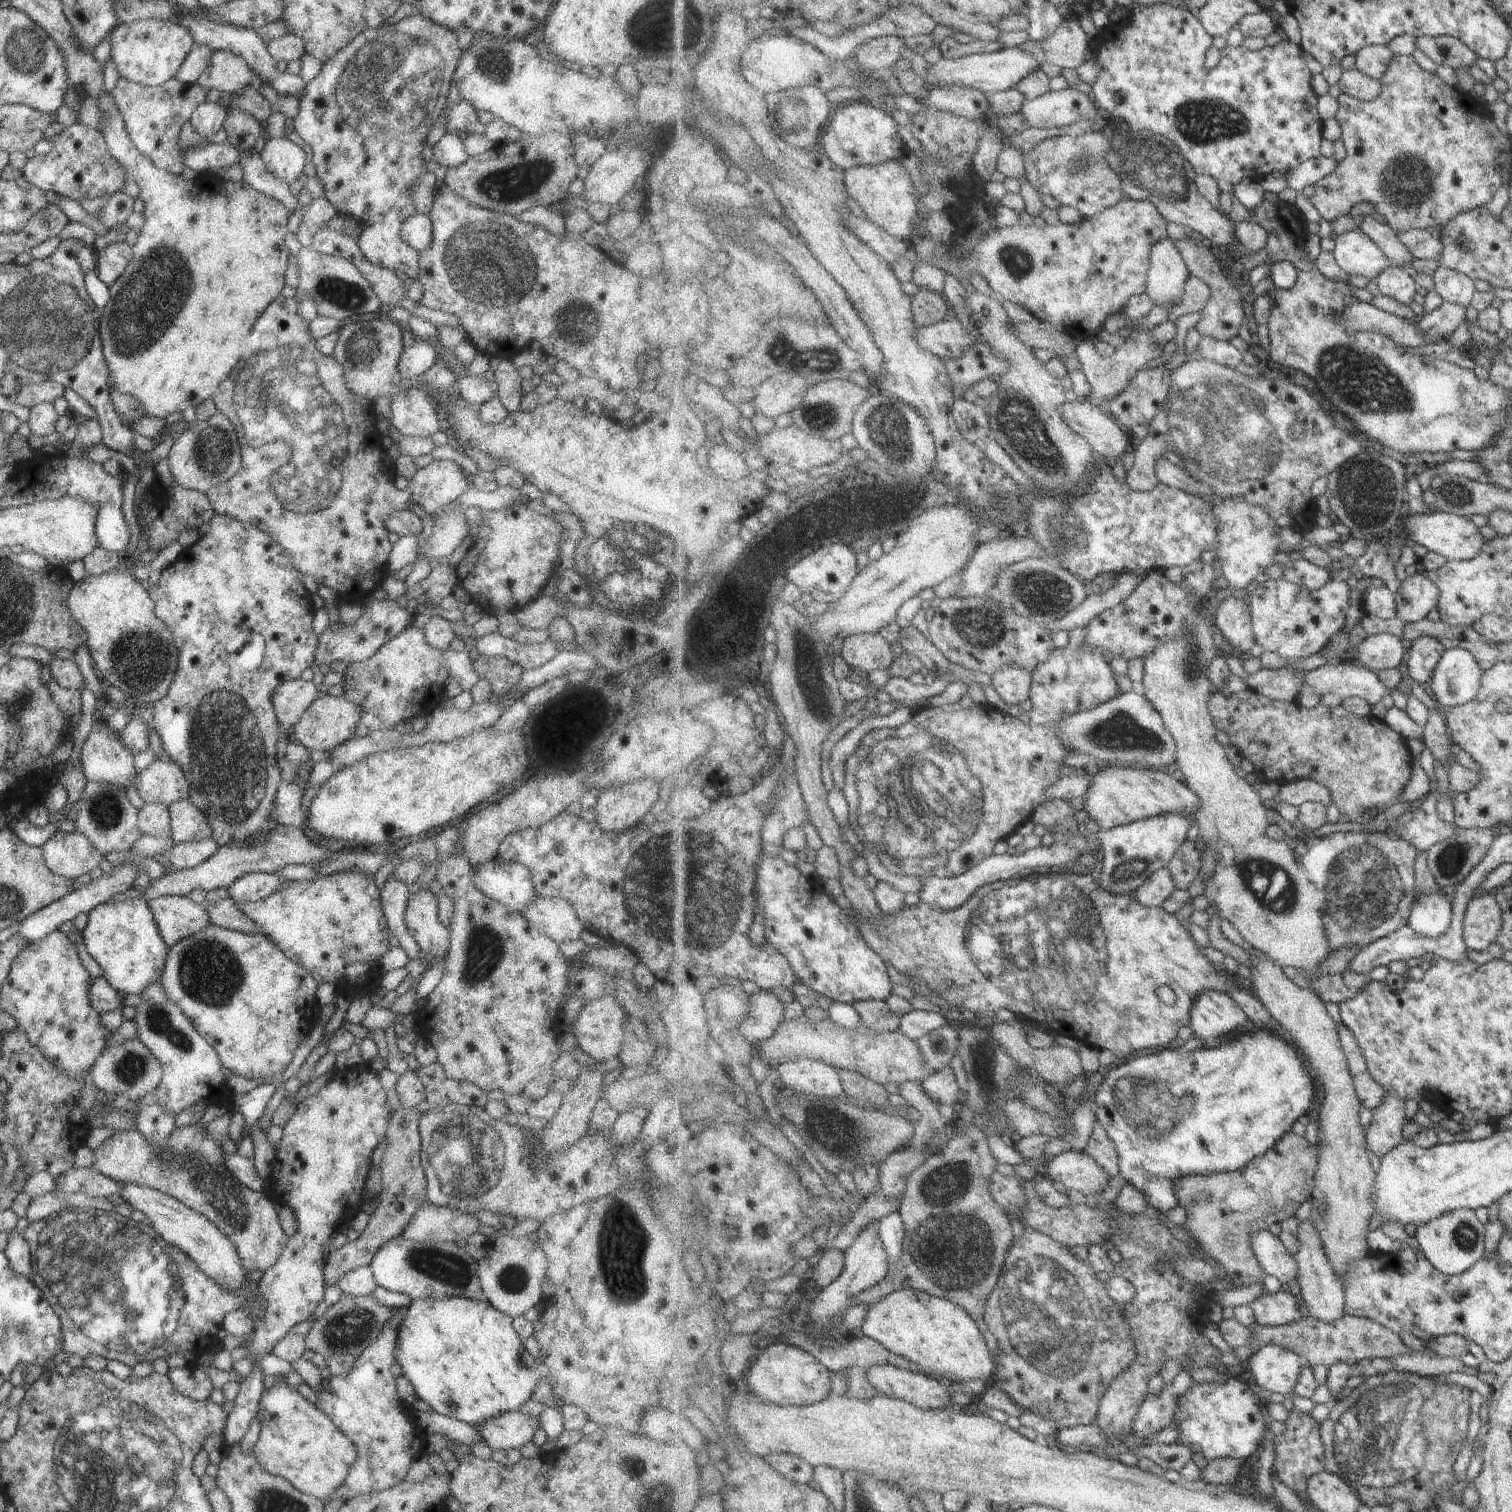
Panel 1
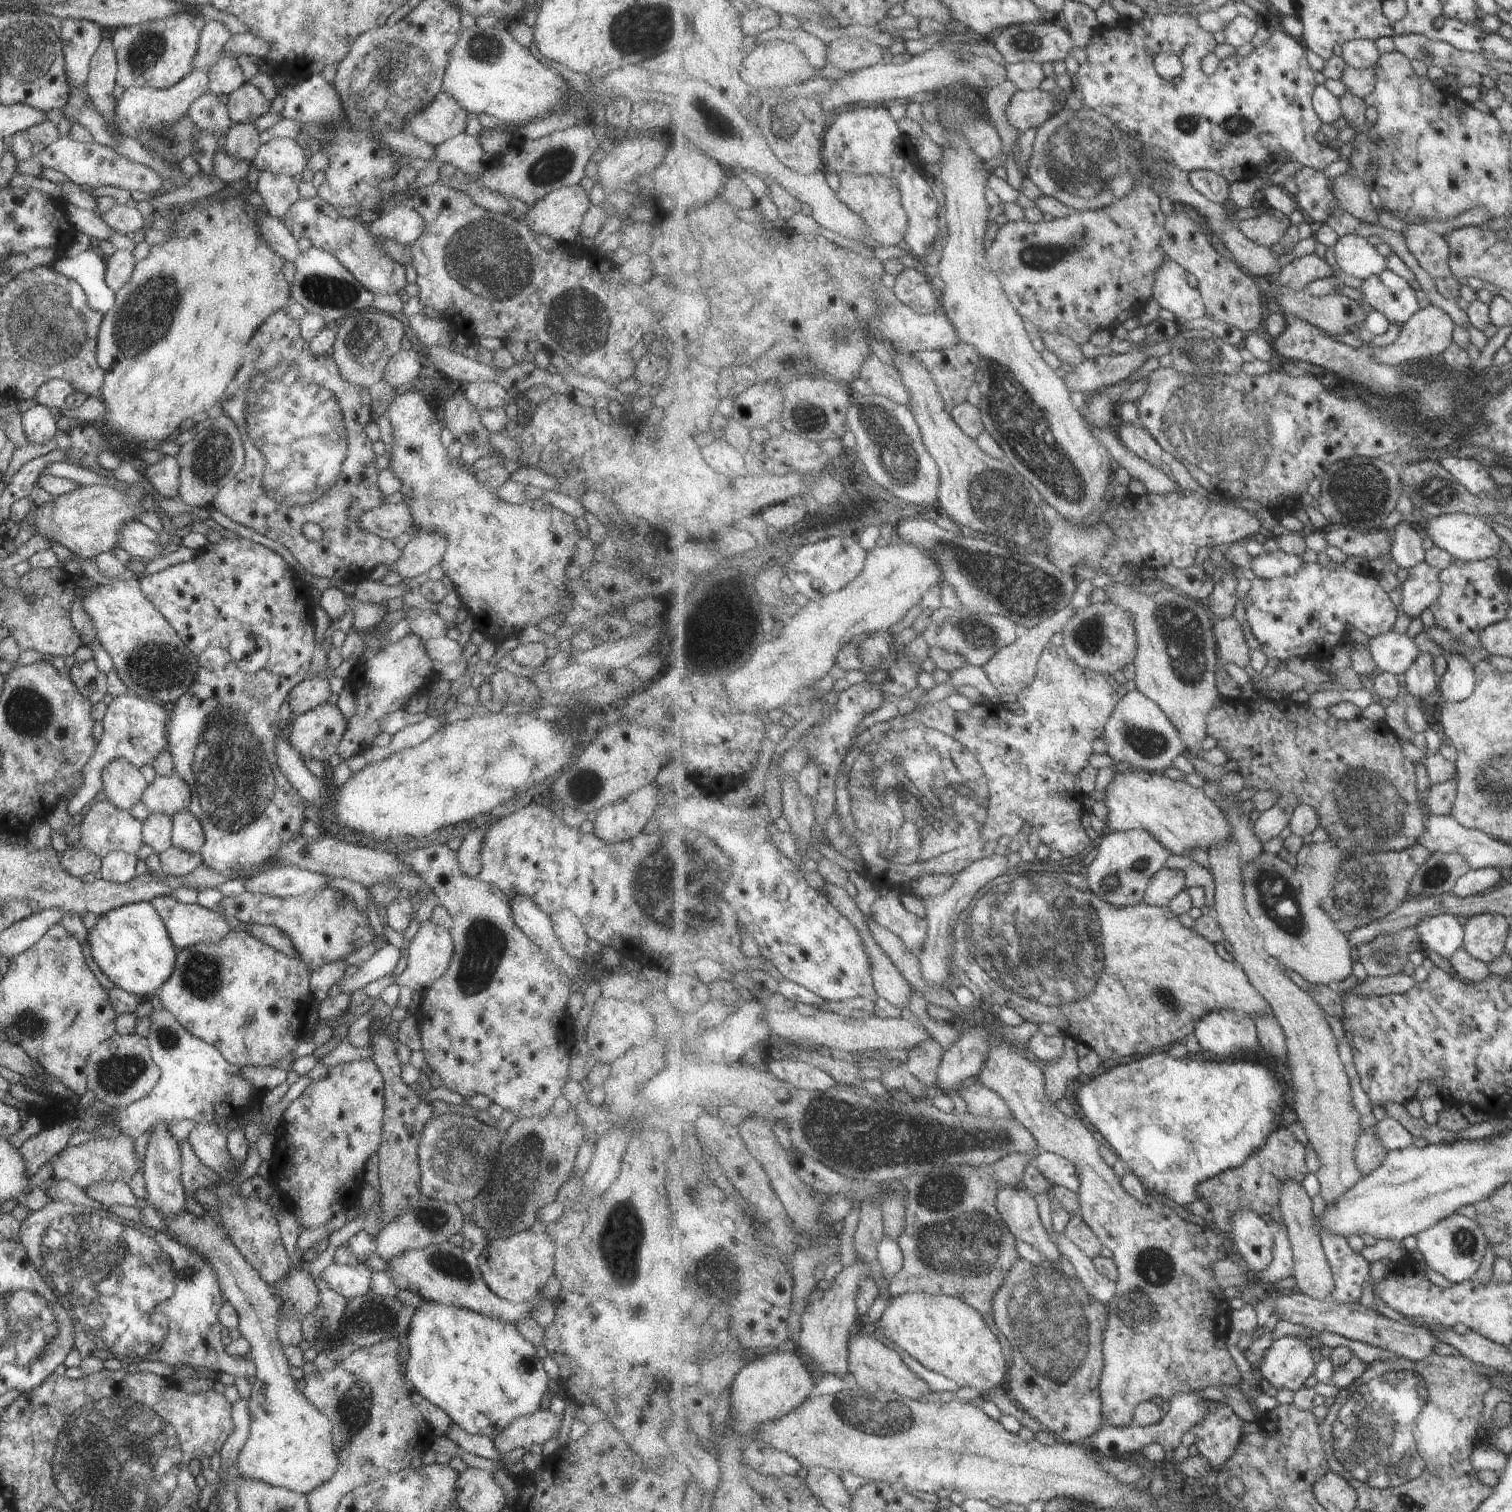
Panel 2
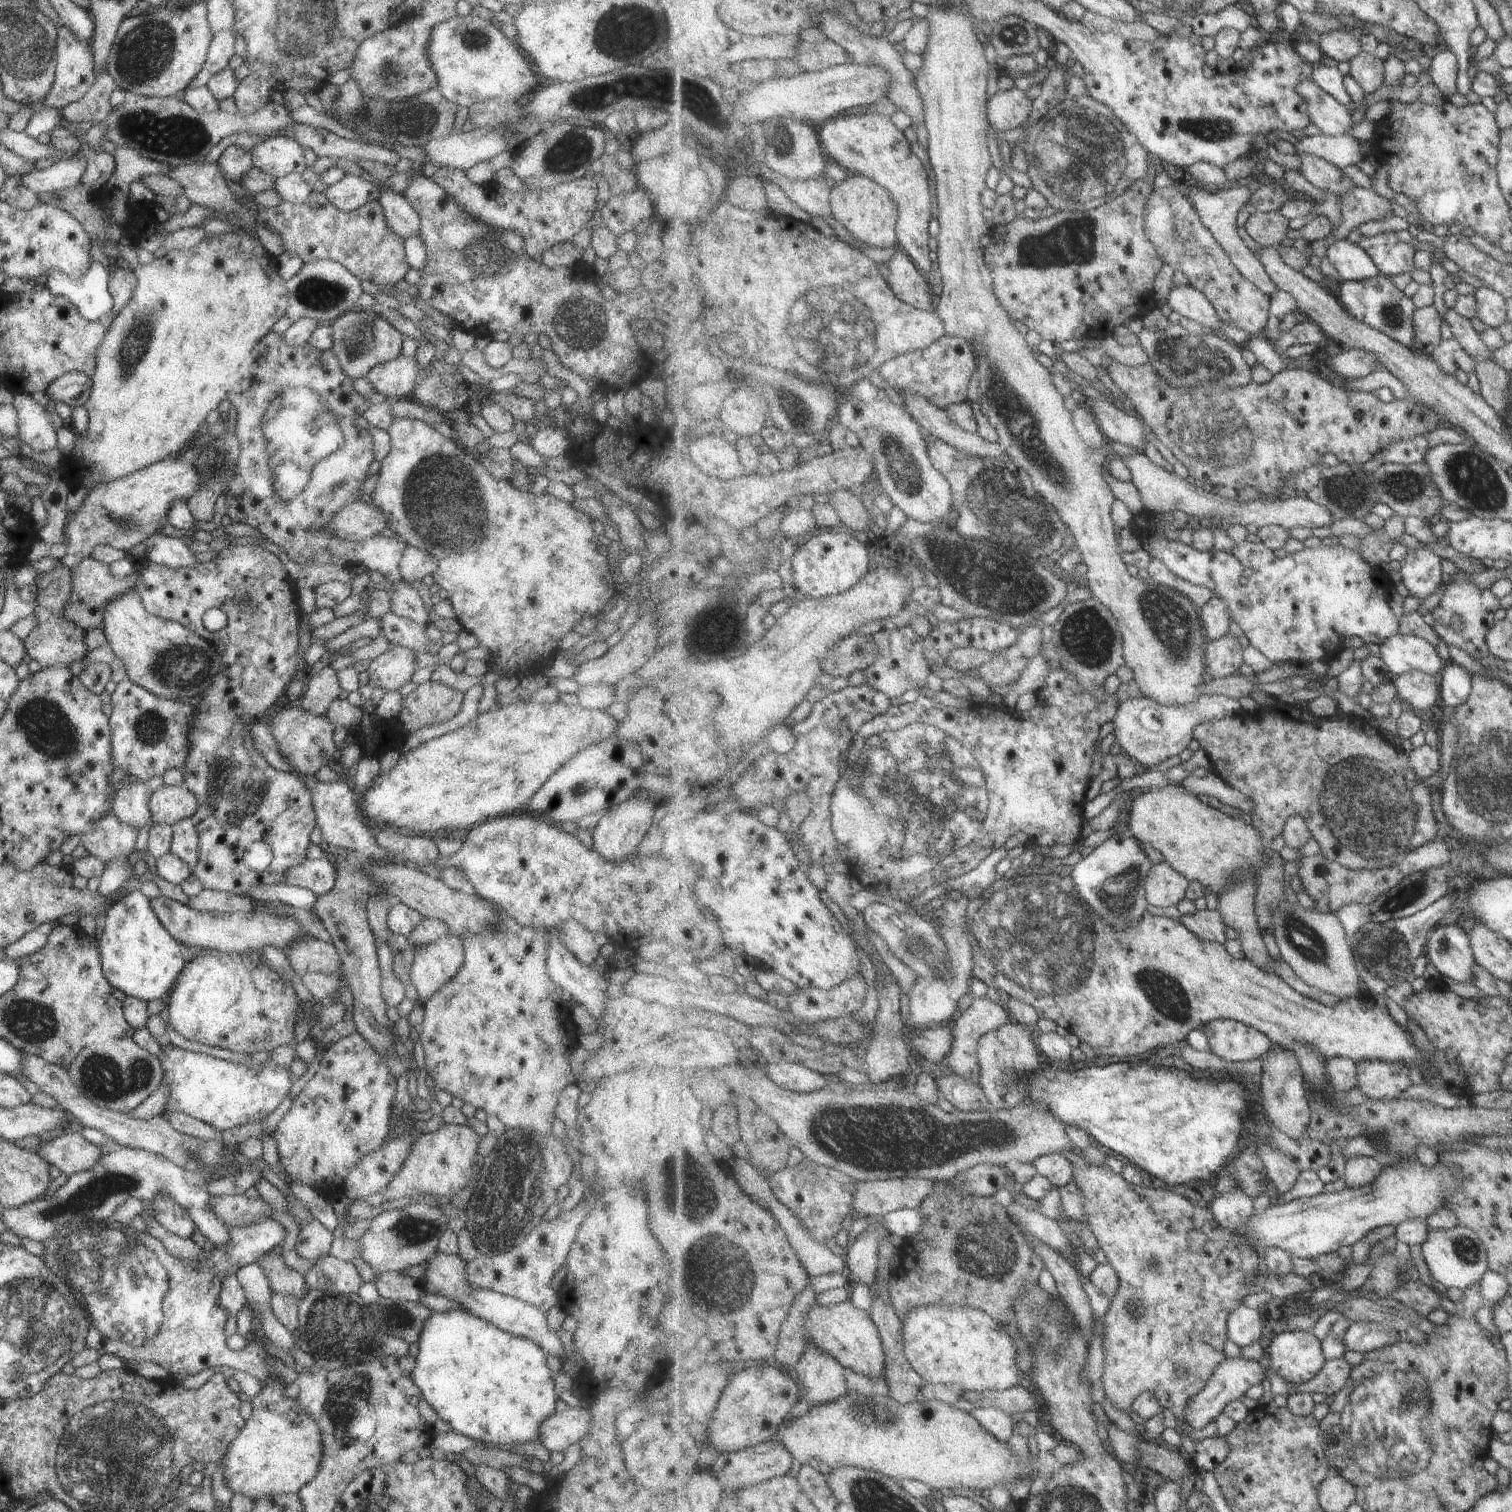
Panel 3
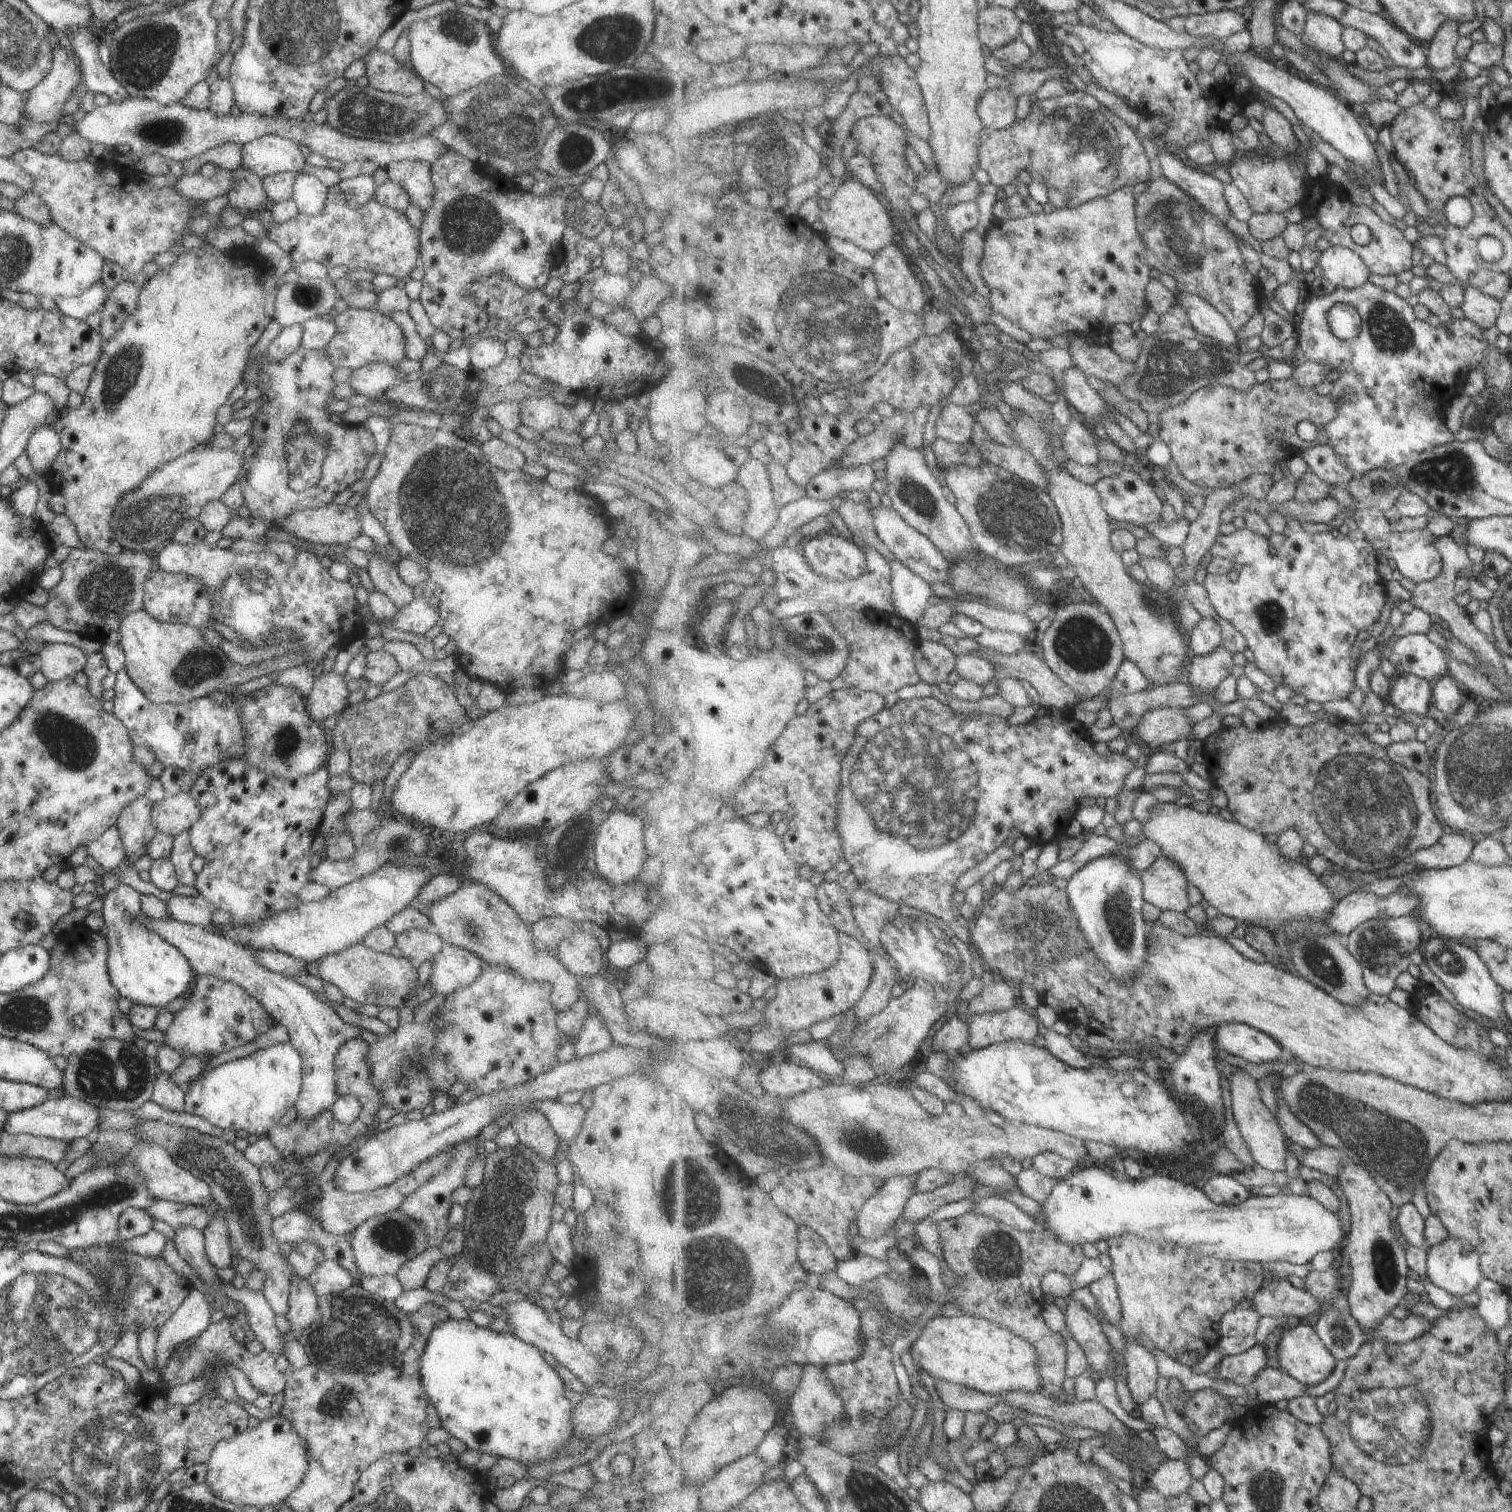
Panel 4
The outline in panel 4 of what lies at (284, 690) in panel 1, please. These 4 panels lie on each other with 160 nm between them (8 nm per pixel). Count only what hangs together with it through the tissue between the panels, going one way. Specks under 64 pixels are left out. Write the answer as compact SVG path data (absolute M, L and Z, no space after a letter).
M334 671L316 674L310 693L304 697L308 712L315 721L322 722L348 706L351 692L343 677Z

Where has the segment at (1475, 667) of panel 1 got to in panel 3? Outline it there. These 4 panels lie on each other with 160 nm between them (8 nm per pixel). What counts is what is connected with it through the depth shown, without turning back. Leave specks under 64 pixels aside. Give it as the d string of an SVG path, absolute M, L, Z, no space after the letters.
M1449 661L1441 678L1441 698L1448 706L1457 710L1466 704L1471 693L1471 676L1468 668Z

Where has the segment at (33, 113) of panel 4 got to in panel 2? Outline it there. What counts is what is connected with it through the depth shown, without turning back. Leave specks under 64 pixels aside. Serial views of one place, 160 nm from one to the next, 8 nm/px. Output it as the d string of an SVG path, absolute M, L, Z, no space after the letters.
M74 17L61 20L59 37L70 93L74 87L87 83L89 62L103 39L104 31L104 27L90 20Z

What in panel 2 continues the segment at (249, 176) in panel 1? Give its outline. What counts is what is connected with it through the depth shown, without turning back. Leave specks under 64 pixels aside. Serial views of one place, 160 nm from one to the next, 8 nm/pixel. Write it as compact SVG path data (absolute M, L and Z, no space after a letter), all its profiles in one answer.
M261 171L255 190L262 196L266 212L280 220L290 206L301 198L298 185L294 177Z

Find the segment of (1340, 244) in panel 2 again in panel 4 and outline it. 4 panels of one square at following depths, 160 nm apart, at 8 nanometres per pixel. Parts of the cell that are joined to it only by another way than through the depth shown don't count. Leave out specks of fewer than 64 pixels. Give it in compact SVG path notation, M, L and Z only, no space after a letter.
M1331 246L1326 249L1319 264L1326 277L1339 288L1357 289L1370 282L1373 270L1357 252L1345 246Z

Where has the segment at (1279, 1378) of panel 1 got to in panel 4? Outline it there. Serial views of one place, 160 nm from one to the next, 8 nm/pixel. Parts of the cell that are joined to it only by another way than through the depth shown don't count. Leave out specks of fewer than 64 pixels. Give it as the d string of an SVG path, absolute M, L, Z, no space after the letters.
M1314 1322L1287 1328L1278 1347L1282 1368L1304 1384L1322 1384L1337 1368L1337 1358L1318 1334Z

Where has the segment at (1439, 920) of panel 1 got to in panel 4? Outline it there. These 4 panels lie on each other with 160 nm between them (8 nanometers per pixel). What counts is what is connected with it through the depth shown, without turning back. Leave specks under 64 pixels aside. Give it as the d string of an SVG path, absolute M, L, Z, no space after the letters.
M1442 936L1433 937L1427 941L1427 952L1424 958L1429 968L1442 982L1446 984L1462 1006L1490 1018L1500 1027L1499 1030L1507 1032L1507 1015L1503 1009L1503 988L1491 977L1486 964L1482 962L1474 946L1467 942L1457 941Z

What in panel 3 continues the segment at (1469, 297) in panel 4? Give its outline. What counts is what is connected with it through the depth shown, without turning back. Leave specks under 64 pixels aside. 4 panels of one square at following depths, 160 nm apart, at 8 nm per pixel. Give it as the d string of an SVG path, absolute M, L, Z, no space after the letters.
M1490 287L1476 290L1477 317L1486 325L1497 329L1506 323L1506 299Z

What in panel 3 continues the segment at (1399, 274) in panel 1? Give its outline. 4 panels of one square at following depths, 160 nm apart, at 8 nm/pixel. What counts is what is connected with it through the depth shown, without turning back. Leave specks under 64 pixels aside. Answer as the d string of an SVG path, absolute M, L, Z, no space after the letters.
M1380 274L1376 278L1365 281L1344 281L1338 297L1345 309L1348 309L1358 320L1388 333L1403 345L1414 348L1417 341L1417 328L1414 324L1416 304L1412 297L1390 280L1390 277Z

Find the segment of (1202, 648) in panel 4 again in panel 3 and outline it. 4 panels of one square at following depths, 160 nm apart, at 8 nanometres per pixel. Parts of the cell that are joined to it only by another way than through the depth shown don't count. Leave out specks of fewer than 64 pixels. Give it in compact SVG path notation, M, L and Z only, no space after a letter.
M1214 594L1213 599L1200 611L1207 628L1208 641L1230 635L1233 616L1230 605L1220 595Z

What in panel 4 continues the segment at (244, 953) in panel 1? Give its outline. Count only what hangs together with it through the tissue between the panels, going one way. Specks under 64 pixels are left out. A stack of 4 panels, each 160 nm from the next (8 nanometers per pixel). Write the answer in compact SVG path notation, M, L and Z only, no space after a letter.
M197 975L193 989L185 997L185 1005L173 1014L170 1026L164 1032L164 1044L179 1054L187 1052L190 1056L210 1052L219 1055L252 1042L276 1024L276 1020L255 996L222 977Z

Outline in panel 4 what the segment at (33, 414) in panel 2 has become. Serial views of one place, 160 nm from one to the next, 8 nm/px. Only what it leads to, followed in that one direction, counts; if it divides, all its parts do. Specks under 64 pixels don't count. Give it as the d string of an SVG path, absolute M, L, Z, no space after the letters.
M52 423L46 425L37 426L34 432L30 435L25 452L28 455L33 469L37 474L42 474L42 470L48 472L50 470L54 459L57 457L61 447L61 438L59 434L54 430Z

